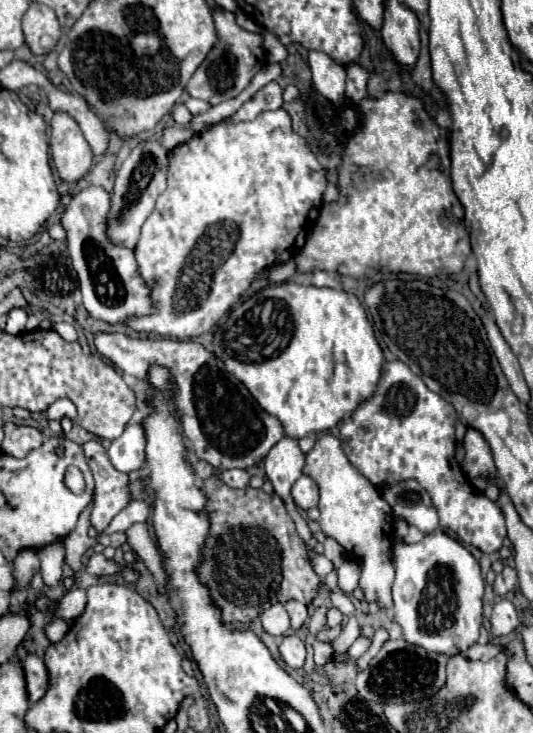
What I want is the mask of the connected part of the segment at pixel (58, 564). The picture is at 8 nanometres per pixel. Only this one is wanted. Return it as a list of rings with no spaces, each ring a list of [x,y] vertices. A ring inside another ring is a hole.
[[[56,542],[38,552],[40,558],[40,574],[46,586],[56,586],[62,580],[62,564],[64,564],[64,544]]]

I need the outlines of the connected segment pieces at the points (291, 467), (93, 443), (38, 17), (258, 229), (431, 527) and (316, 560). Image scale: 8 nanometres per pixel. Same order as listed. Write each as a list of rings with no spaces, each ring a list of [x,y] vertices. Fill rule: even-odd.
[[[284,436],[280,442],[276,442],[272,446],[272,450],[268,452],[268,456],[264,458],[266,478],[272,482],[274,492],[284,500],[284,506],[286,506],[290,518],[294,520],[300,538],[308,542],[312,538],[312,534],[308,530],[306,520],[298,514],[296,502],[290,492],[294,482],[302,476],[302,466],[304,466],[304,454],[298,448],[298,440],[288,438],[288,436]]]
[[[88,440],[84,444],[84,456],[96,480],[90,524],[98,532],[102,532],[110,524],[110,520],[118,512],[122,512],[132,500],[128,488],[128,474],[118,472],[112,466],[106,448],[100,444],[100,440]]]
[[[32,2],[22,20],[22,30],[32,54],[48,54],[60,38],[60,24],[52,8]]]
[[[266,110],[262,112],[258,118],[250,120],[250,122],[238,122],[238,124],[214,124],[210,126],[204,134],[196,134],[190,142],[186,142],[184,146],[176,146],[176,150],[170,152],[170,166],[168,166],[168,186],[166,190],[158,196],[156,200],[156,208],[154,212],[148,216],[148,220],[142,226],[142,238],[138,240],[138,246],[134,248],[134,256],[138,262],[138,270],[140,276],[144,278],[144,282],[150,284],[152,290],[152,302],[156,302],[156,314],[148,314],[144,318],[126,318],[122,324],[126,324],[130,330],[134,332],[142,332],[142,334],[160,334],[160,336],[168,336],[168,338],[178,338],[178,340],[188,340],[194,336],[200,336],[204,332],[208,332],[218,322],[218,318],[222,314],[230,311],[242,298],[242,294],[250,288],[252,280],[256,278],[256,274],[262,268],[270,268],[274,264],[286,262],[290,260],[296,252],[300,252],[300,248],[306,242],[306,234],[308,234],[308,214],[314,216],[314,222],[318,218],[320,206],[322,206],[322,192],[326,190],[326,172],[320,166],[320,162],[316,160],[316,156],[310,152],[310,148],[306,146],[304,138],[300,138],[298,134],[292,132],[292,122],[286,110]]]
[[[404,480],[382,488],[382,498],[392,506],[396,518],[406,520],[420,532],[430,534],[438,528],[438,514],[428,492],[416,480]]]
[[[310,550],[308,554],[310,554],[310,562],[312,562],[312,566],[320,578],[324,578],[328,572],[332,572],[332,562],[326,556],[318,554],[316,550]]]

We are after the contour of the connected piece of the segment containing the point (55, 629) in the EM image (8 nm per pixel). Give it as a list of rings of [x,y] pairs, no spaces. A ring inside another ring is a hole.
[[[54,618],[50,624],[46,624],[46,636],[50,642],[60,642],[66,632],[68,632],[68,622],[62,618]]]

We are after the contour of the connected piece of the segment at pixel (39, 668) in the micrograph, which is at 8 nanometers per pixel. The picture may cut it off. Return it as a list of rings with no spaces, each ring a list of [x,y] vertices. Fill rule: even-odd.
[[[26,654],[20,658],[20,666],[22,666],[24,678],[26,678],[28,702],[34,704],[44,696],[46,686],[48,686],[48,672],[46,672],[44,660],[38,658],[36,654]]]

